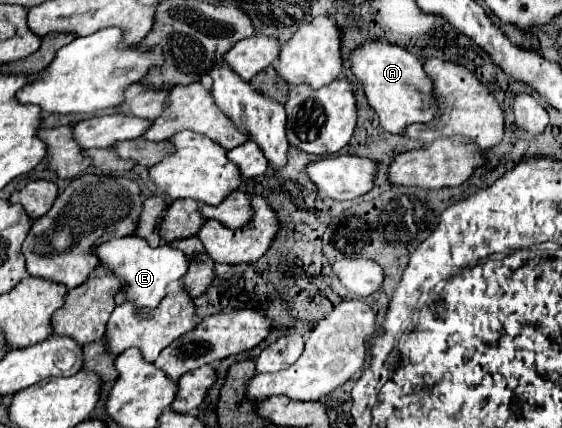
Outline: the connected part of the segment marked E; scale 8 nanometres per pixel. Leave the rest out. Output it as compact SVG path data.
M138 236L114 238L106 244L100 244L96 248L96 256L100 262L98 266L108 268L122 280L122 298L134 302L136 308L148 308L148 310L154 310L166 296L166 286L174 280L180 280L188 270L188 260L180 250L174 250L166 244L150 248L146 240Z

